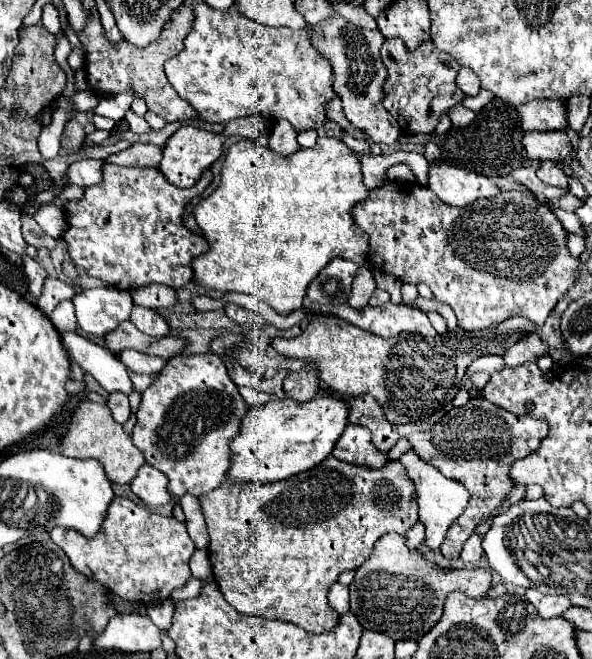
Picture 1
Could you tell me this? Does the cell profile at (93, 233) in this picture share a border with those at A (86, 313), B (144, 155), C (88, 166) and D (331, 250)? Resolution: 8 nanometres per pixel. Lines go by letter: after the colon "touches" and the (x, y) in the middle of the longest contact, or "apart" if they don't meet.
A: touches (118, 288)
B: touches (130, 166)
C: touches (97, 182)
D: touches (199, 256)

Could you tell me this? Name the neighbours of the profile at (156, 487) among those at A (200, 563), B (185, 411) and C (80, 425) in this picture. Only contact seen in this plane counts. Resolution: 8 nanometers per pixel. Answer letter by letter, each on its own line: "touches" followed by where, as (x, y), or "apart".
A: apart
B: touches (166, 476)
C: touches (137, 473)

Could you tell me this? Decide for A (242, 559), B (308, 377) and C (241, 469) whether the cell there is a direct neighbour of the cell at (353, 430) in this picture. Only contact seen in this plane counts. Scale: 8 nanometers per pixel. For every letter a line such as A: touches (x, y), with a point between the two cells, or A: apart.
A: touches (358, 463)
B: apart
C: touches (340, 437)

